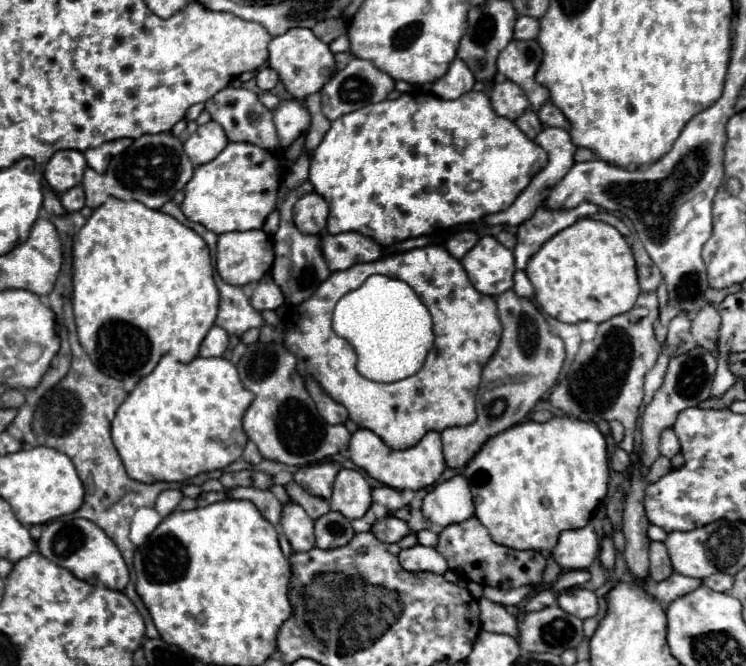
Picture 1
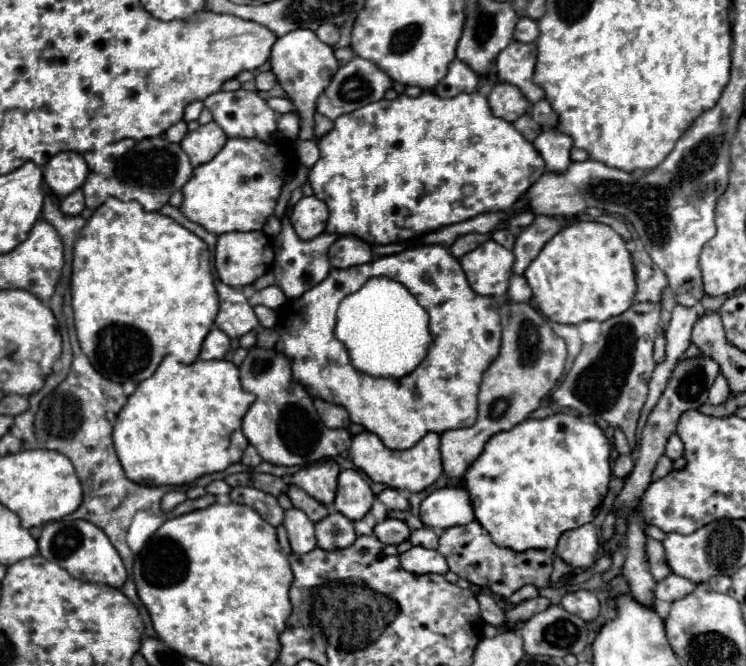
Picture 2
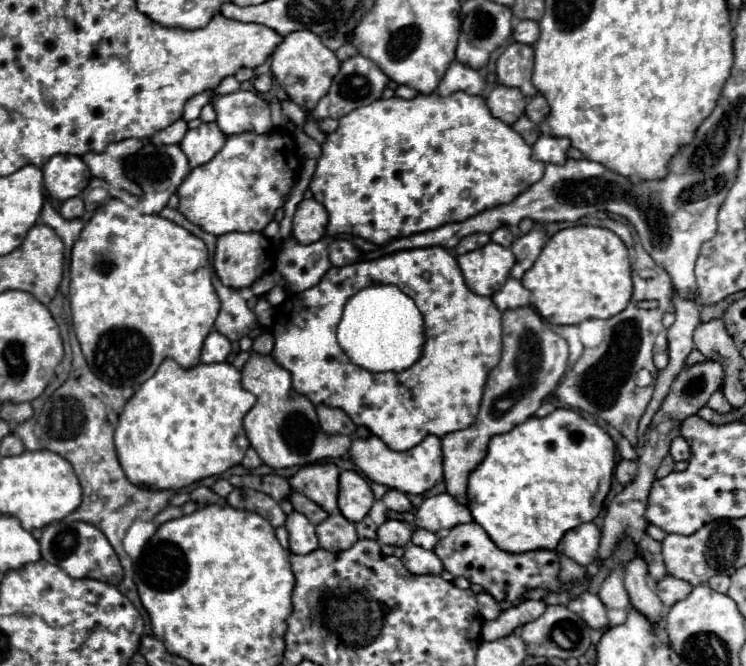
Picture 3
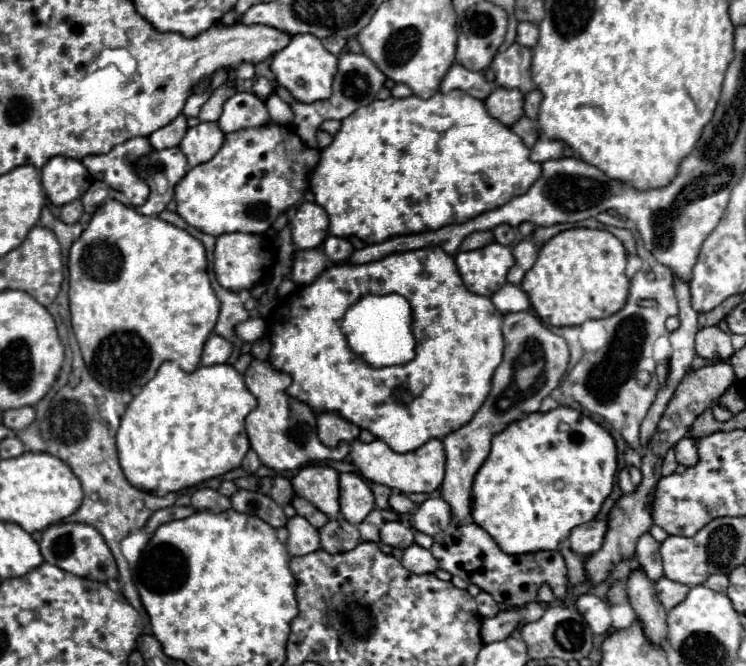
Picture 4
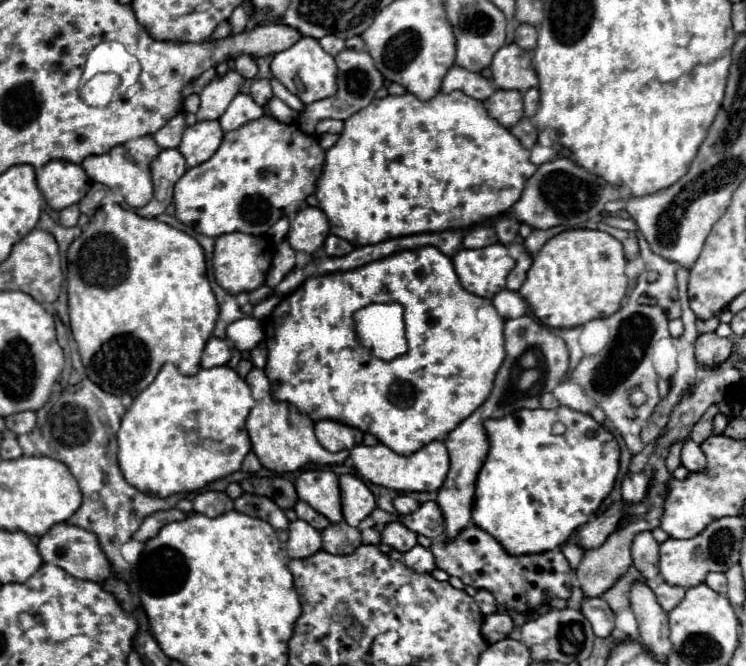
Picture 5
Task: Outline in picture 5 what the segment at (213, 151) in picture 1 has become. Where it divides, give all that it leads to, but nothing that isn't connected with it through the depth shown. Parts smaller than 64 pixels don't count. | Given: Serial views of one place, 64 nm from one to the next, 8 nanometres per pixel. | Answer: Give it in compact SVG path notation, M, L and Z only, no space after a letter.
M216 120L196 122L194 126L188 126L184 130L178 150L186 158L186 164L192 168L192 166L206 162L218 150L222 136L224 132Z

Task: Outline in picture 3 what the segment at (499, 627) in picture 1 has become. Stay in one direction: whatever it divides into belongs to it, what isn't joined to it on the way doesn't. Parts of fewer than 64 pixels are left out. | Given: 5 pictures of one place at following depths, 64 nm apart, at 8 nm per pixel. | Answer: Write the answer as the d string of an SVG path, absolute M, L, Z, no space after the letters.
M480 592L480 594L476 596L476 600L478 600L478 610L480 610L482 618L486 618L486 620L498 618L500 606L498 606L498 602L496 602L488 592Z

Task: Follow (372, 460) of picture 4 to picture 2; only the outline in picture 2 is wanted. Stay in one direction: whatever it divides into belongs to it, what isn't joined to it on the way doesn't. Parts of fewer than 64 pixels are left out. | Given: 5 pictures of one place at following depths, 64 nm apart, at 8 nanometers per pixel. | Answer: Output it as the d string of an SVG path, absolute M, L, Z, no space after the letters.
M362 432L352 438L350 446L350 458L370 480L386 484L396 490L410 490L410 492L422 492L428 486L432 486L440 474L442 474L442 460L440 460L440 436L430 432L426 434L416 446L408 450L390 450L382 444L382 440L372 432Z

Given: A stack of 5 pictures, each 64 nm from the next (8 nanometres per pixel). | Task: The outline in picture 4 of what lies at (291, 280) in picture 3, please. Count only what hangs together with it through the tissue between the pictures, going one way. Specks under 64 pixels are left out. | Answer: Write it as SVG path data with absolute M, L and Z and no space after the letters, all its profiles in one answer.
M304 250L300 258L294 258L292 264L292 278L296 278L296 284L304 286L316 278L326 268L326 256L320 254L318 250Z

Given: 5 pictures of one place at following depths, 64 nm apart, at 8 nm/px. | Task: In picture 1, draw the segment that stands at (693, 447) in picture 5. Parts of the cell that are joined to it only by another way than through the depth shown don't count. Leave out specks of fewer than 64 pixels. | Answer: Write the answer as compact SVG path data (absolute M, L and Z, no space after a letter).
M672 428L664 430L664 434L660 438L660 454L666 458L674 458L676 454L680 454L680 440Z

